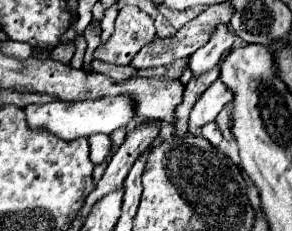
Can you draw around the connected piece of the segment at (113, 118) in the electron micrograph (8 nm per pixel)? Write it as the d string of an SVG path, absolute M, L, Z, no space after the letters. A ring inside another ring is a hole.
M125 96L117 98L101 98L101 100L83 100L83 102L61 102L53 100L47 104L31 104L25 108L27 124L31 128L45 128L47 132L59 136L61 140L77 140L89 138L93 134L111 134L113 130L129 124L133 118L133 102Z

